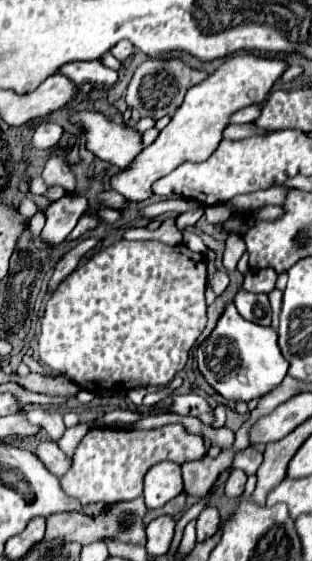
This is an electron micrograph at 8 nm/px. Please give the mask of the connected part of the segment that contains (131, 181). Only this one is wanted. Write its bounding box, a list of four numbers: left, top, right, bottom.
[112,51,288,201]

